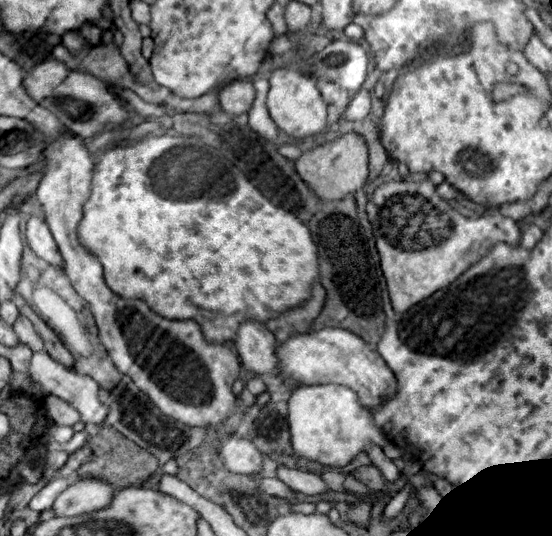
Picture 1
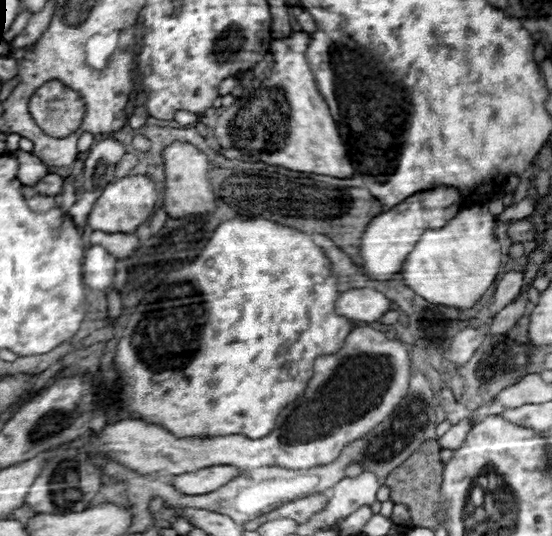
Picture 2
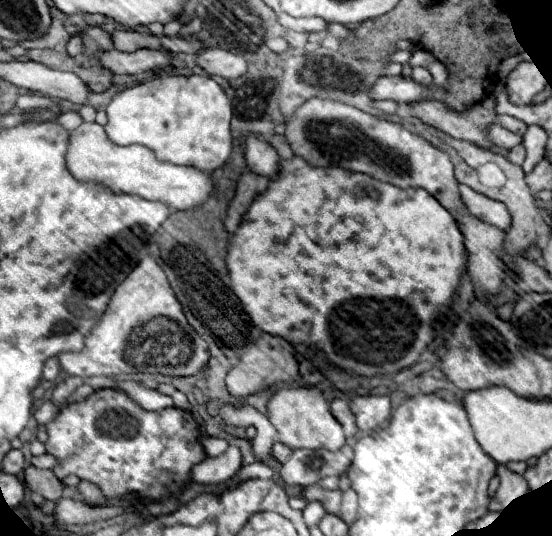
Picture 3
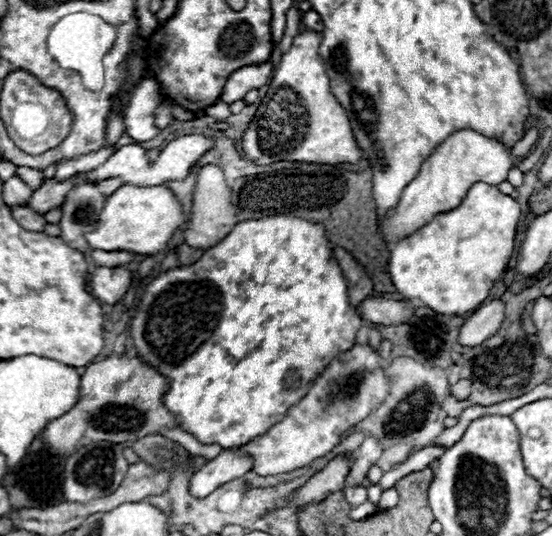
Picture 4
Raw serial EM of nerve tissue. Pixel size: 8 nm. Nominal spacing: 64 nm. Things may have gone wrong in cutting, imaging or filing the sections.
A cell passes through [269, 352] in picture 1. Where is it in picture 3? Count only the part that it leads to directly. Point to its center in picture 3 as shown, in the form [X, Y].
[261, 157]

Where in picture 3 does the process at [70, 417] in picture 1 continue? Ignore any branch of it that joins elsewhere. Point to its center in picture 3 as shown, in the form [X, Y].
[422, 75]

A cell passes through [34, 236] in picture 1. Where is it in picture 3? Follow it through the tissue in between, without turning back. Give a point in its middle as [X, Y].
[491, 211]

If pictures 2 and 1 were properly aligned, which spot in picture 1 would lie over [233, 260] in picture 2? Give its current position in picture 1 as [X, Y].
[269, 228]

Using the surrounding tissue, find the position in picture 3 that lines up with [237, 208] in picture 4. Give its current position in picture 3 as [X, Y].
[249, 339]

